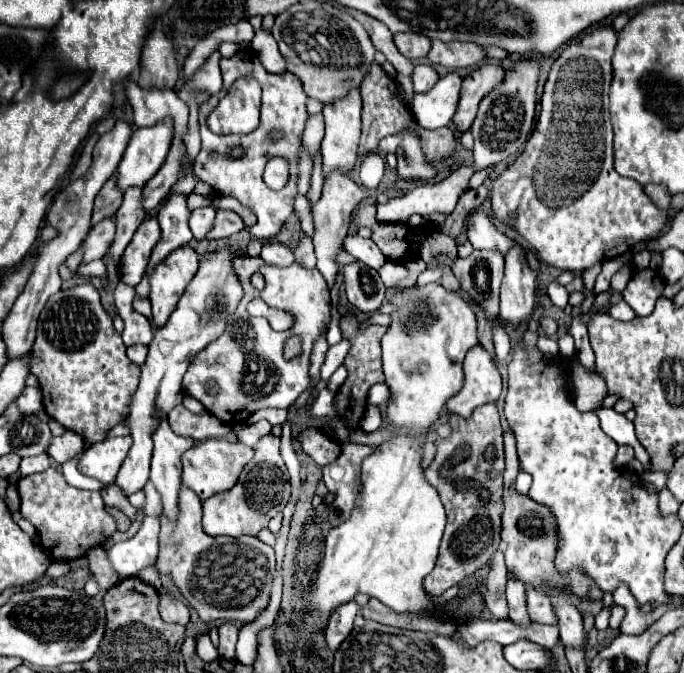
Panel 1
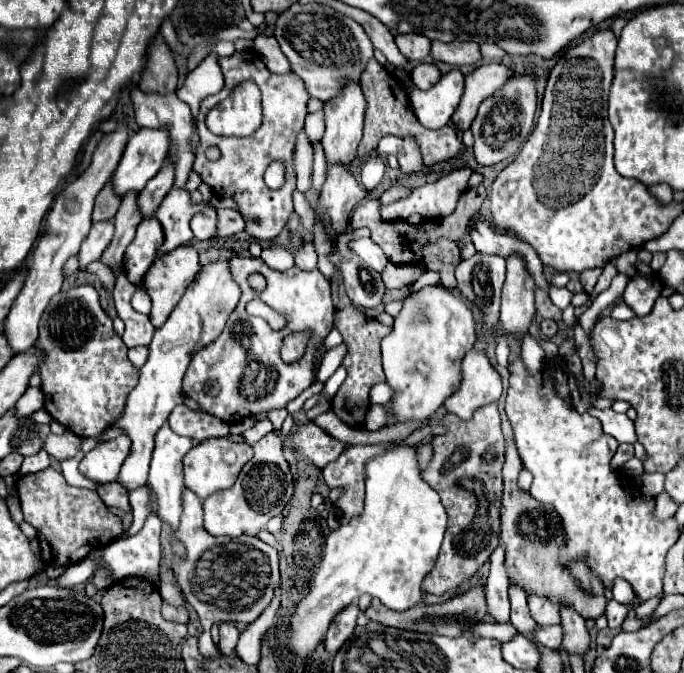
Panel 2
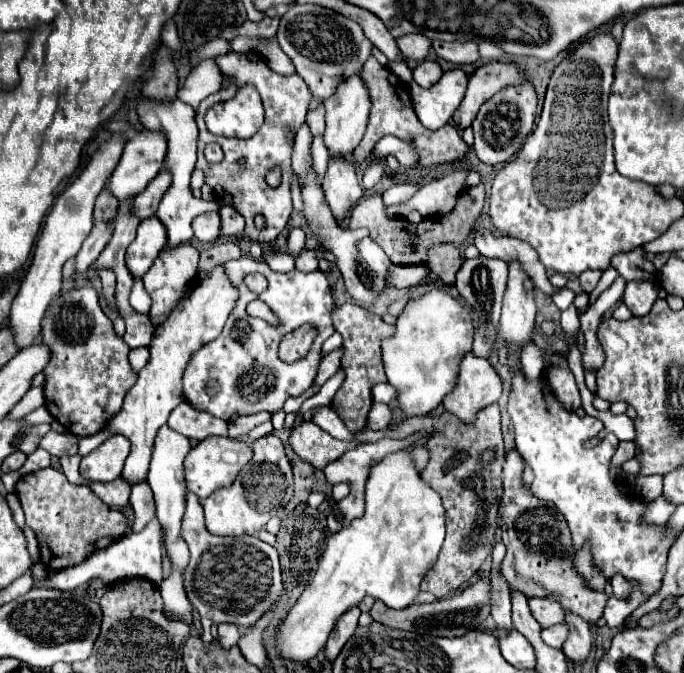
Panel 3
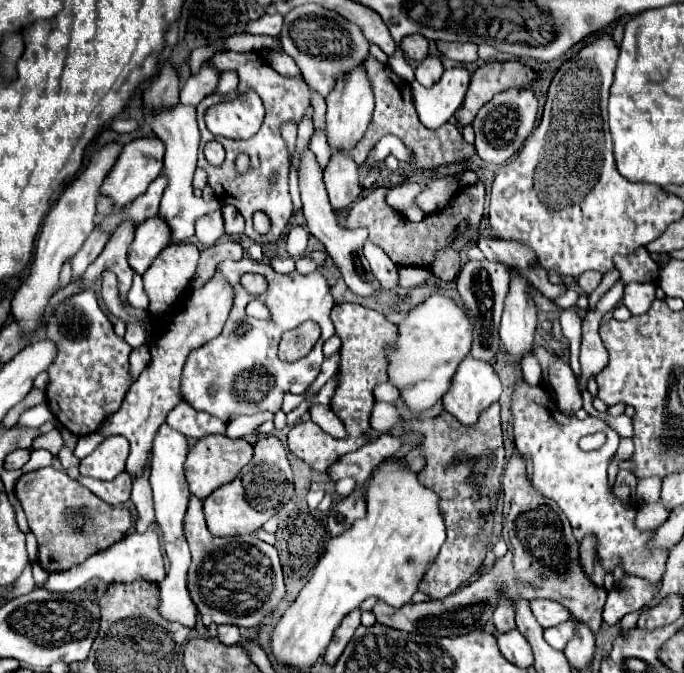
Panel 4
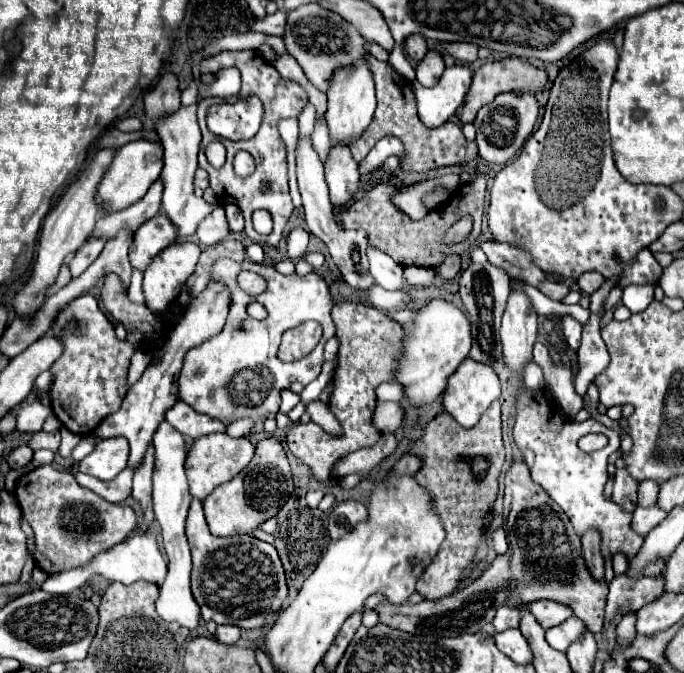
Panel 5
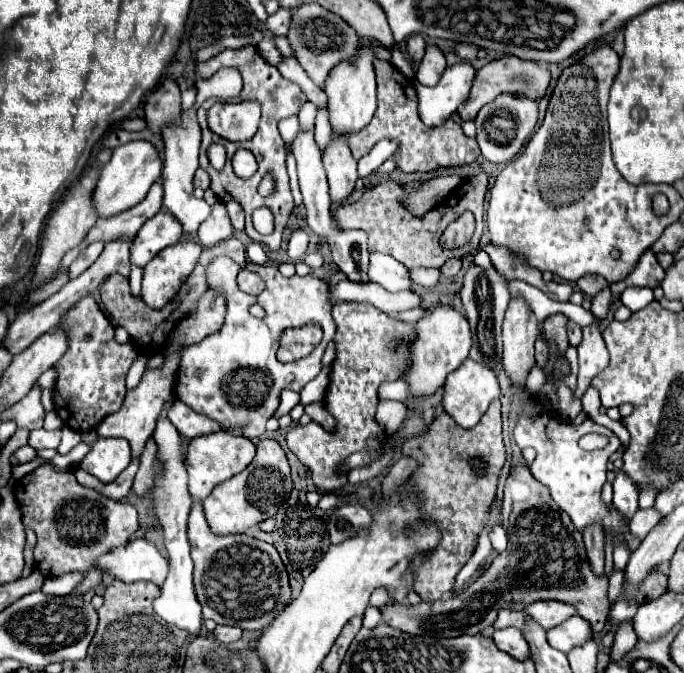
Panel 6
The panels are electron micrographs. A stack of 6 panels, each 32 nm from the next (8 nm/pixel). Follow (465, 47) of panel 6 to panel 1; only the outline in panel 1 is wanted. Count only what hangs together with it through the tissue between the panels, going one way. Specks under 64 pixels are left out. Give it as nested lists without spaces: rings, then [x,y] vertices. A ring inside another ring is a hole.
[[[434,40],[426,56],[430,64],[440,64],[450,70],[476,66],[484,58],[486,58],[486,50],[482,46],[476,46],[472,42],[460,42],[460,40],[452,40],[452,42]]]

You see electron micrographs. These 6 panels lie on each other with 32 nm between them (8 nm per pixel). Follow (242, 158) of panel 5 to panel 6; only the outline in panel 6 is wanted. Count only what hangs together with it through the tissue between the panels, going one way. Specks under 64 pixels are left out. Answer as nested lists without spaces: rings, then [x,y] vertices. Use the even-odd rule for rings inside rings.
[[[248,150],[236,152],[236,156],[232,158],[232,164],[234,164],[234,172],[236,172],[238,176],[248,178],[248,176],[252,176],[252,174],[256,172],[256,158],[254,158],[252,152],[248,152]]]

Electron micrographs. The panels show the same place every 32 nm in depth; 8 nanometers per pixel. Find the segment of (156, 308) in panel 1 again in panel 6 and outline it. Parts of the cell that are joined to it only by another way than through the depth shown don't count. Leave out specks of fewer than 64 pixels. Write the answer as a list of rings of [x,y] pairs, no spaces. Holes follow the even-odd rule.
[[[192,240],[178,242],[164,248],[144,268],[142,300],[150,308],[164,308],[180,290],[184,280],[192,274],[202,248]]]

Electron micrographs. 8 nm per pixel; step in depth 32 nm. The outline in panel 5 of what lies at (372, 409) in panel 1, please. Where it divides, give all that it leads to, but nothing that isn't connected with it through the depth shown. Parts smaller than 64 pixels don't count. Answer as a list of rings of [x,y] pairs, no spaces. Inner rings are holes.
[[[378,402],[374,416],[372,416],[372,424],[380,430],[380,432],[394,432],[404,420],[402,408],[396,402]]]

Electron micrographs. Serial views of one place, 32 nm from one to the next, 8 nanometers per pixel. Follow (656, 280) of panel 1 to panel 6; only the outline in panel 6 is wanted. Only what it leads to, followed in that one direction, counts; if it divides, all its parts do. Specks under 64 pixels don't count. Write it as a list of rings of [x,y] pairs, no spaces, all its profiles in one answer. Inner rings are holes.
[[[630,286],[630,288],[626,288],[626,290],[622,292],[620,300],[622,300],[622,304],[624,304],[626,308],[630,308],[632,312],[638,312],[638,310],[646,308],[646,306],[654,300],[654,294],[652,294],[652,288],[648,288],[648,286],[644,286],[644,288]]]

